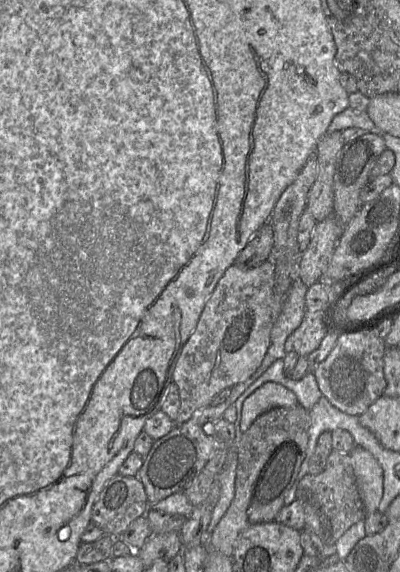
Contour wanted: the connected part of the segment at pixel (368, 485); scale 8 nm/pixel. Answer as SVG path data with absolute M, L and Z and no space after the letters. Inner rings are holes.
M355 446L349 454L366 515L370 515L378 511L383 495L383 469L374 456L362 447Z

